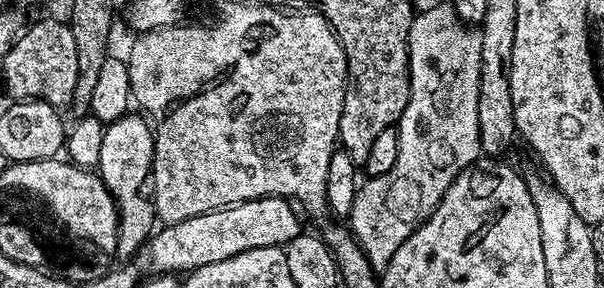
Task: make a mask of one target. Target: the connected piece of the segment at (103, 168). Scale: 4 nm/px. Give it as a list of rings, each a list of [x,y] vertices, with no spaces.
[[[130,112],[118,121],[109,123],[102,138],[101,155],[96,167],[100,179],[111,192],[119,212],[118,244],[116,258],[126,262],[139,253],[141,247],[155,231],[158,219],[156,208],[147,196],[140,196],[142,184],[149,181],[152,172],[154,140],[152,127],[148,120],[140,114]]]

